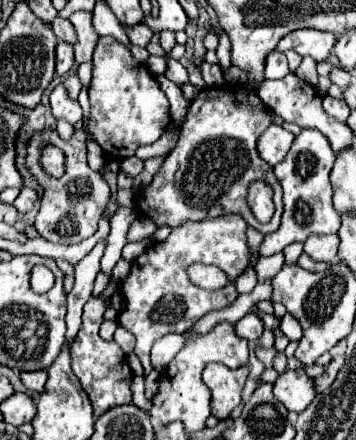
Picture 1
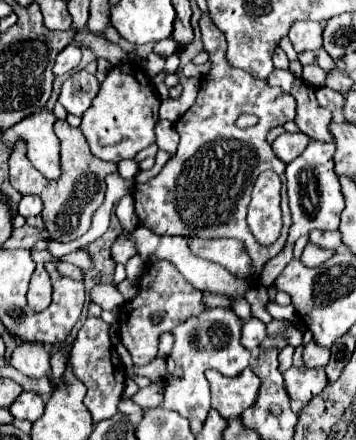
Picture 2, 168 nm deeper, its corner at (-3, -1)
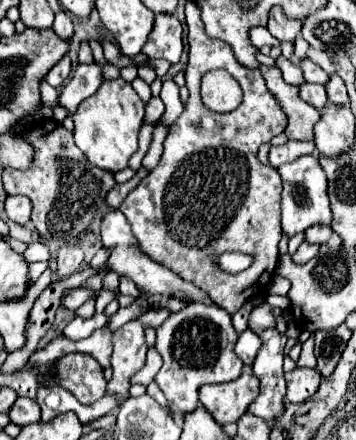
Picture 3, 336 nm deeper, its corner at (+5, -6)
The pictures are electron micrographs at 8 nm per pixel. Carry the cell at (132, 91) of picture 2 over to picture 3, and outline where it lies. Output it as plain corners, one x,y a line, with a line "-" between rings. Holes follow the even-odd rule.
122,77
104,81
100,89
88,97
76,111
74,119
74,141
86,159
108,171
120,171
128,165
128,159
138,149
138,131
144,123
144,101

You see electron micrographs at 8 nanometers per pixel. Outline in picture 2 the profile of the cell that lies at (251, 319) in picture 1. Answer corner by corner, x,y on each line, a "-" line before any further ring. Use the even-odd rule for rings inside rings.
252,318
248,322
244,322
244,328
242,328
242,344
248,348
248,350
256,350
260,348
262,340
266,338
266,324

